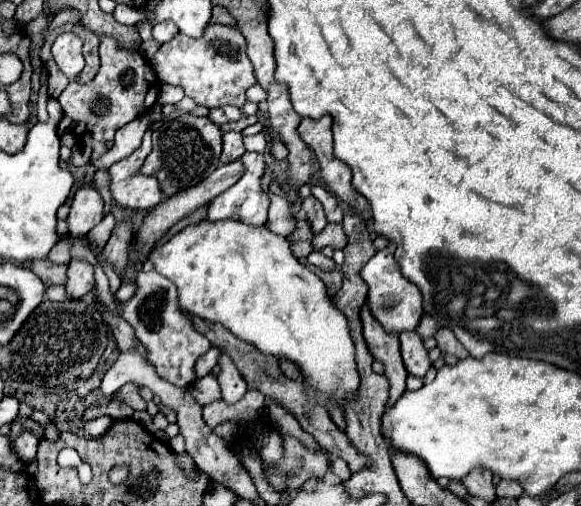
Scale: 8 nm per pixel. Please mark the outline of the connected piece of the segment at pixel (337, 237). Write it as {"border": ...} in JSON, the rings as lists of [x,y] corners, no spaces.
{"border":[[[328,223],[326,229],[314,237],[314,249],[318,249],[318,251],[326,245],[330,245],[334,249],[344,249],[347,243],[348,238],[346,233],[342,231],[340,223]]]}

